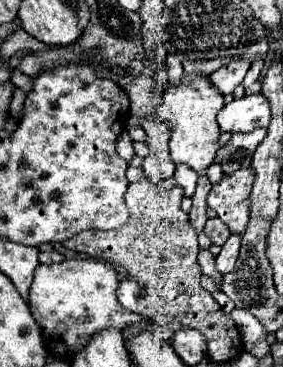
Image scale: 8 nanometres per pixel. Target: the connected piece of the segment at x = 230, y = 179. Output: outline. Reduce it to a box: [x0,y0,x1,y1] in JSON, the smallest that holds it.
[208,168,256,234]

